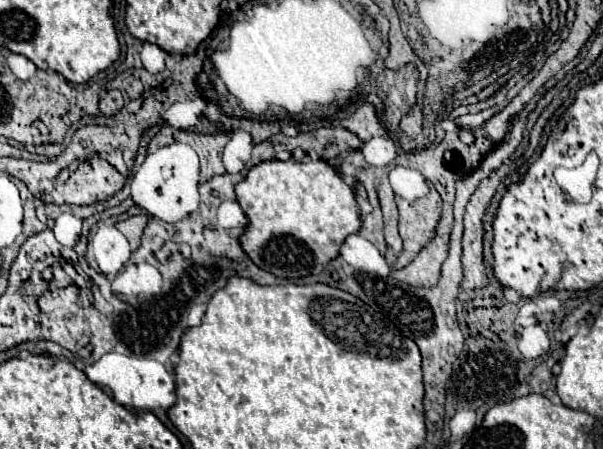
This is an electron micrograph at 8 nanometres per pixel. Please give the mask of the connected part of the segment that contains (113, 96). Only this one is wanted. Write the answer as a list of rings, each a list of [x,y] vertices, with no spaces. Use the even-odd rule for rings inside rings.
[[[106,90],[100,98],[100,110],[102,114],[116,114],[124,106],[124,98],[120,90]]]

